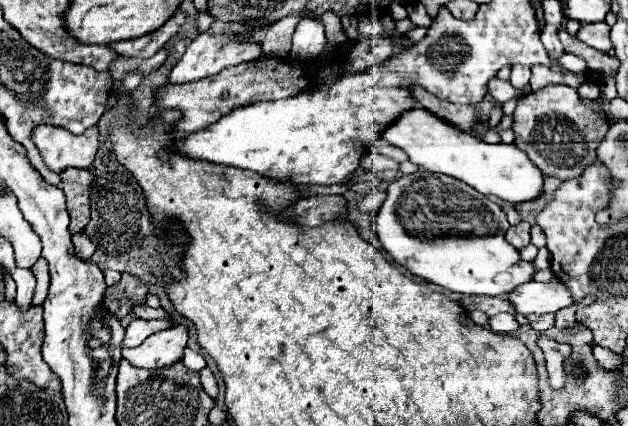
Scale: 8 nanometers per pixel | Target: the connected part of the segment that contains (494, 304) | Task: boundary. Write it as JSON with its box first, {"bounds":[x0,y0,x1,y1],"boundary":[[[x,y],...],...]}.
{"bounds":[461,295,515,317],"boundary":[[[467,295],[461,299],[461,305],[467,309],[467,311],[473,311],[473,309],[481,309],[483,313],[487,313],[487,317],[493,317],[501,311],[509,311],[509,313],[515,313],[513,305],[503,299],[503,297],[473,297],[473,295]]]}

